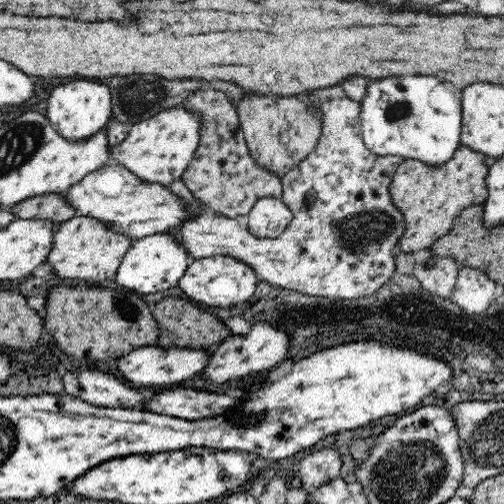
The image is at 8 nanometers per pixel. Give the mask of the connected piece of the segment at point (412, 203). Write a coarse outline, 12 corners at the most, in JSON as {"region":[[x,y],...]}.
{"region":[[486,156],[406,159],[389,187],[400,252],[428,249],[488,197]]}

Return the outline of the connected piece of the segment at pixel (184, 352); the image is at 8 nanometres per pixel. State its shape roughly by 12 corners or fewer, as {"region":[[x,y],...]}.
{"region":[[143,346],[118,360],[135,388],[196,376],[212,350]]}

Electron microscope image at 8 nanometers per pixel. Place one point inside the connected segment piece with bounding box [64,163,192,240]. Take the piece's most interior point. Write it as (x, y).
(112, 194)

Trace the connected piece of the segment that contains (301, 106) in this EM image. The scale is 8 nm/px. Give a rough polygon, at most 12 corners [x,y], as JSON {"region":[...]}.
{"region":[[305,96],[238,102],[254,163],[279,177],[322,134]]}

